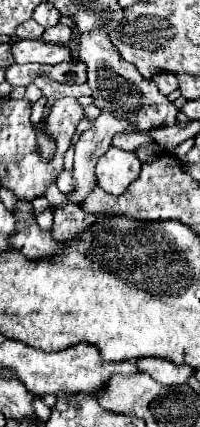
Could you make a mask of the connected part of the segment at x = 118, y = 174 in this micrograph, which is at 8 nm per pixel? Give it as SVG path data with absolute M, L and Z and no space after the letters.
M110 146L110 150L96 164L98 186L108 194L122 194L134 178L138 178L142 162L134 152Z

